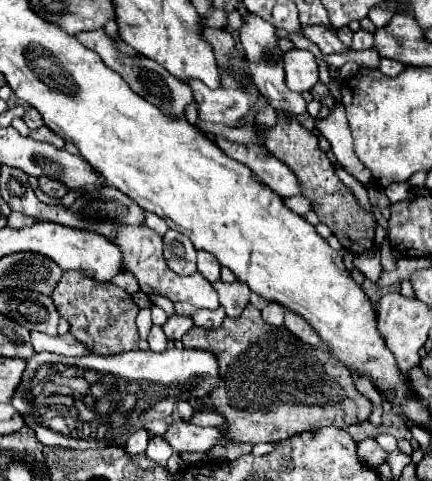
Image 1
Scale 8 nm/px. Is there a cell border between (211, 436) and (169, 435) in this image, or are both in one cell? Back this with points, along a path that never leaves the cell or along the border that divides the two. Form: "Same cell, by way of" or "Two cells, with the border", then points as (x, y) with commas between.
Same cell, by way of (182, 442)

